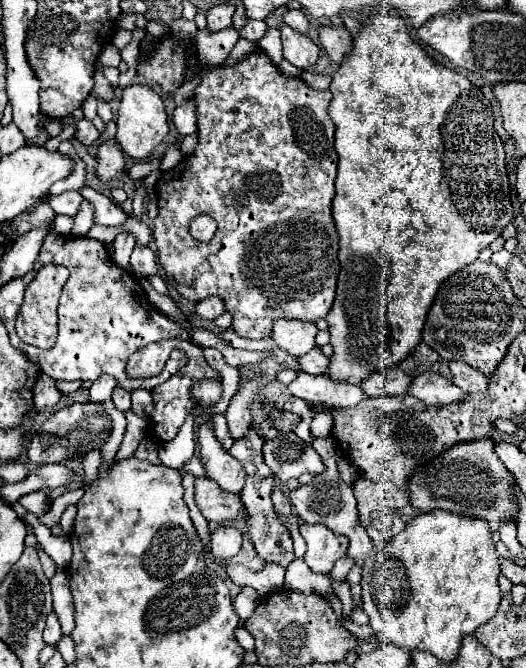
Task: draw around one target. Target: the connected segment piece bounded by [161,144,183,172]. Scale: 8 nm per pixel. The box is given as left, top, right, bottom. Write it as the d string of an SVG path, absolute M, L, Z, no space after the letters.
M167 146L167 152L165 152L165 156L163 156L163 164L161 164L161 170L165 172L165 170L171 170L179 160L181 160L183 156L181 156L181 150L177 148L177 146Z

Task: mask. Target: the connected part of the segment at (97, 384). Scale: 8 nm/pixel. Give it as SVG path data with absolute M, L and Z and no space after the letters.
M101 374L89 388L89 402L107 402L111 400L113 388L117 386L117 380L109 374Z

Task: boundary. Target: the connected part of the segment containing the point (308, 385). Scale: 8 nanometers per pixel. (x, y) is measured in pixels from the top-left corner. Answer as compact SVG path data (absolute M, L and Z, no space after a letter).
M299 372L297 378L287 386L295 398L303 398L309 406L333 406L333 408L355 408L363 398L363 390L353 384L335 384L327 376L309 376Z

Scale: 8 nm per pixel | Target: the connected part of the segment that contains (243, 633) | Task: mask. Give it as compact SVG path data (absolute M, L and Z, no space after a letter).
M238 626L235 629L235 636L240 646L245 651L252 651L255 649L255 641L253 636L243 626Z

